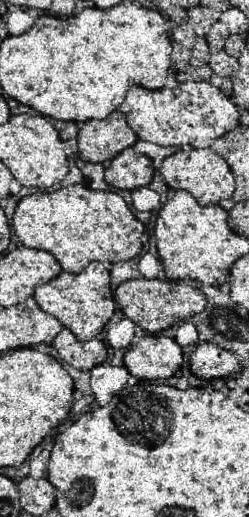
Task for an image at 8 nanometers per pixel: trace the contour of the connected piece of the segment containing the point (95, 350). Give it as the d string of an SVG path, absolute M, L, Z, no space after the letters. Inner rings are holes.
M61 329L61 333L53 341L53 347L57 355L73 369L86 373L94 366L102 364L107 357L107 349L99 338L90 339L80 346L67 329Z

